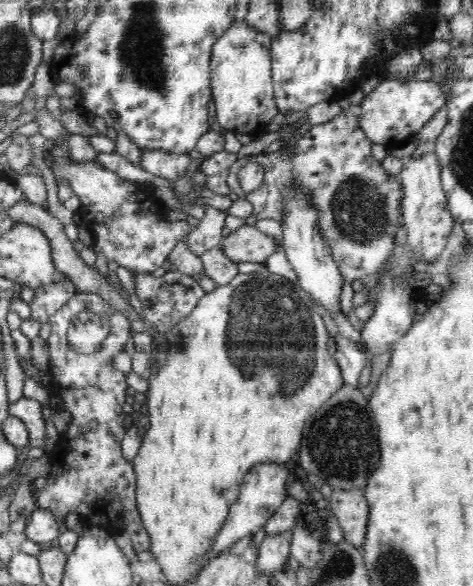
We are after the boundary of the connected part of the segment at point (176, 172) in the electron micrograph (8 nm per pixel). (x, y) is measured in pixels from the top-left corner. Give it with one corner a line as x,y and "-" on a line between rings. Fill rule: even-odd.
148,149
141,151
141,167
150,174
168,179
174,184
184,176
186,167
190,164
187,154
178,154
162,149

